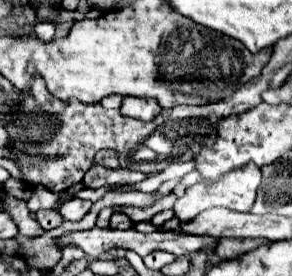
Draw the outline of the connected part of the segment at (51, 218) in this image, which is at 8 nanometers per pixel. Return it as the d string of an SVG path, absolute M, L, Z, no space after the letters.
M42 209L42 211L36 213L36 217L38 217L38 223L44 229L54 229L54 227L58 227L62 223L62 215L58 211L54 211L54 209Z

